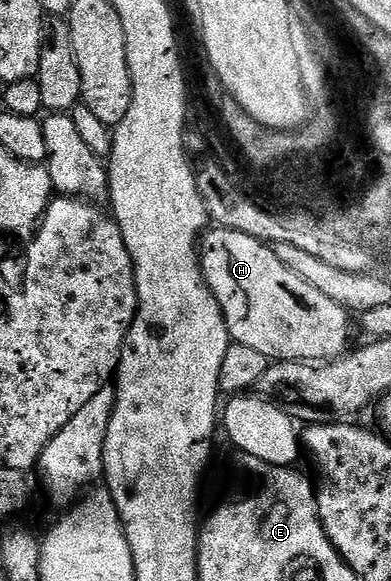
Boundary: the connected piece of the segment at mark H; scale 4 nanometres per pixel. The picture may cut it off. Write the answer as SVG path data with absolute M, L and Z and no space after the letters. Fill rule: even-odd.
M215 226L204 231L198 249L203 280L221 306L234 343L265 354L271 362L296 358L326 362L348 351L351 324L353 328L348 309L325 298L306 275L298 276L272 245L237 229Z

